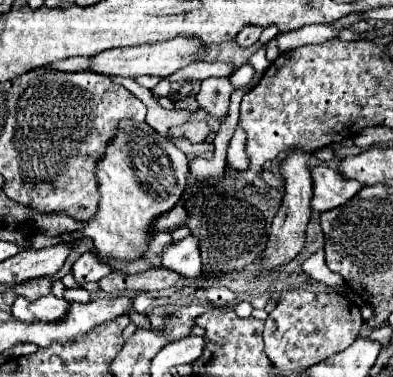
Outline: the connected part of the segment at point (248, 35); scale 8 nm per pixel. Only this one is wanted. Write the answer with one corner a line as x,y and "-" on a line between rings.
244,26
238,34
238,42
240,46
252,46
262,34
262,28
260,26

